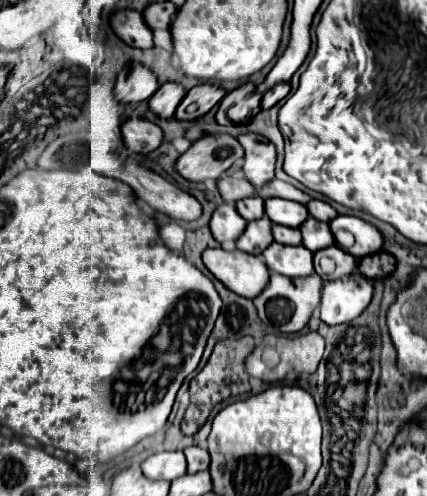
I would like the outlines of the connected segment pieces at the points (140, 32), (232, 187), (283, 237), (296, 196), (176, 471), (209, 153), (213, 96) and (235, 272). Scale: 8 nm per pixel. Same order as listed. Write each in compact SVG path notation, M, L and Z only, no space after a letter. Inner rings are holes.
M118 10L110 18L112 30L128 44L136 48L152 48L152 28L144 22L144 16L136 10Z
M224 176L218 180L218 192L224 202L238 202L242 198L248 198L254 194L252 184L246 178L230 178Z
M272 224L272 236L280 244L300 244L302 242L298 228L288 228L288 226L280 226L280 224Z
M270 180L266 182L260 190L258 190L258 196L260 198L286 198L286 200L294 200L294 202L300 202L300 204L306 204L310 202L310 196L298 188L294 188L292 184L286 184L282 180Z
M180 450L176 452L160 452L148 456L142 462L142 472L152 480L174 480L186 474L186 458Z
M228 134L204 136L194 142L176 162L176 172L190 182L220 178L236 160L244 156L240 142Z
M200 84L200 86L194 86L186 96L184 100L180 102L178 110L176 110L176 118L178 120L198 120L200 116L208 114L222 98L226 96L226 90L220 88L220 86L214 86L214 84ZM190 104L198 104L198 112L194 114L188 114L186 108Z
M208 248L202 254L206 268L232 292L254 298L268 284L268 268L260 256L240 250L226 252L222 248Z

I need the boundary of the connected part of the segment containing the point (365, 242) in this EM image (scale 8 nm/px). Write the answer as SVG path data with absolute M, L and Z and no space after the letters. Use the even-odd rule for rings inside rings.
M336 216L330 222L330 228L332 228L332 232L342 228L342 230L348 230L354 234L356 242L354 242L354 246L348 248L348 252L356 258L364 258L382 248L382 234L372 224L356 218L356 216Z

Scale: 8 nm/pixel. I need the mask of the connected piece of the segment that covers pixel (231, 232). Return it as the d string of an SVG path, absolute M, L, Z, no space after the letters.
M220 204L210 220L210 230L218 242L234 242L246 228L246 220L234 204Z

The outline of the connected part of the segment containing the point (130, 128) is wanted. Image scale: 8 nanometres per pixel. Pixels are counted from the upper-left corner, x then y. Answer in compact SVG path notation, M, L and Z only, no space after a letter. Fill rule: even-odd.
M130 118L122 124L122 138L130 152L150 154L162 144L162 130L152 122Z

